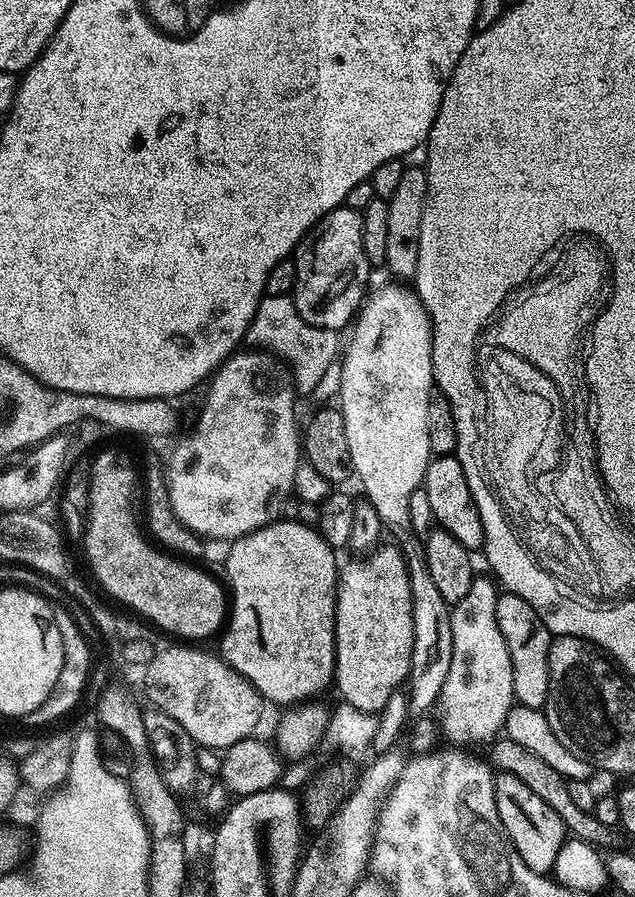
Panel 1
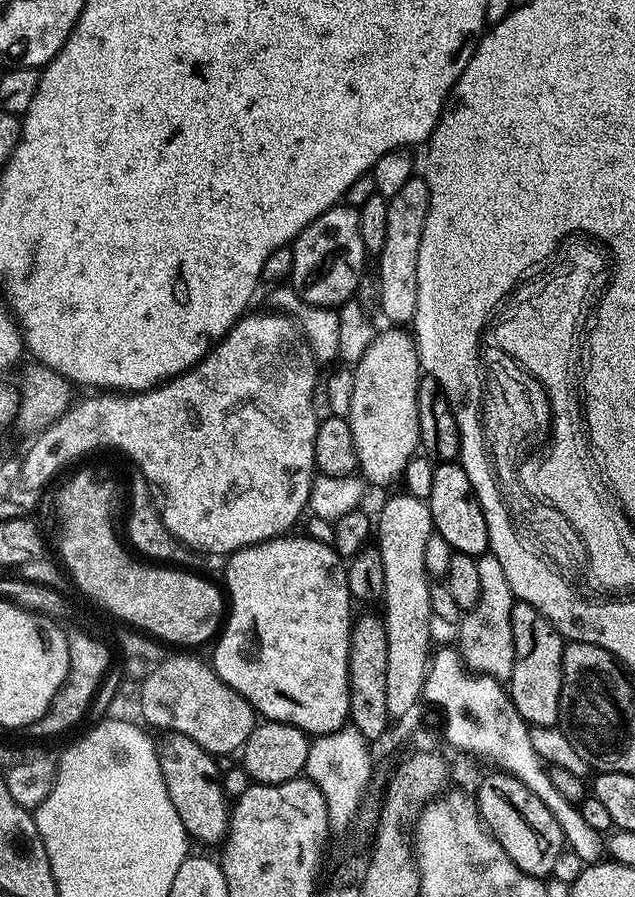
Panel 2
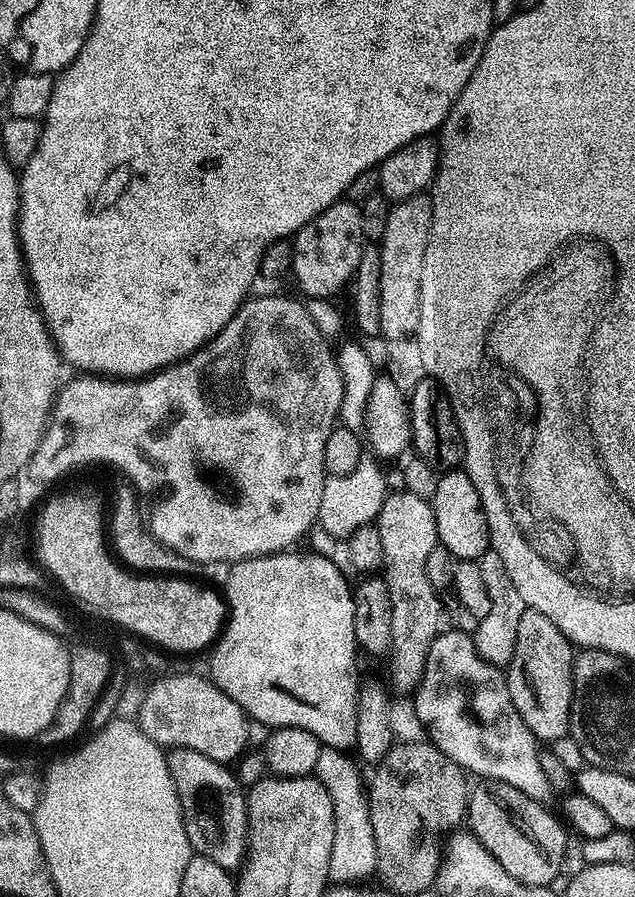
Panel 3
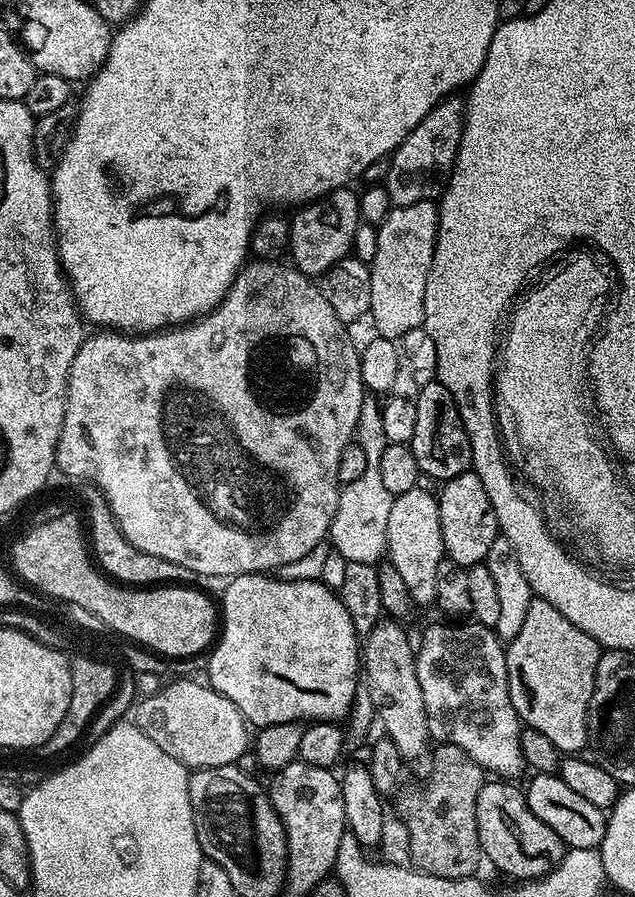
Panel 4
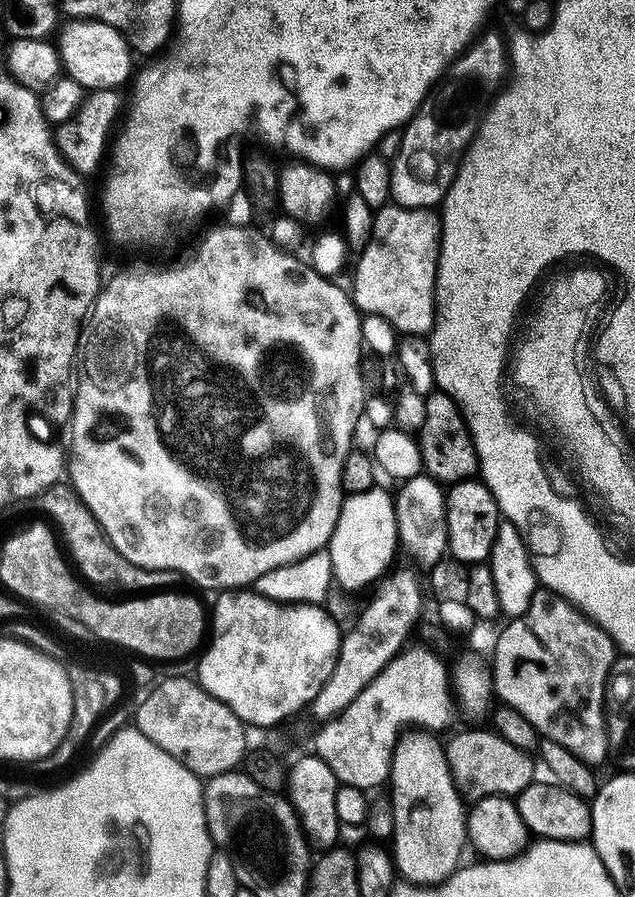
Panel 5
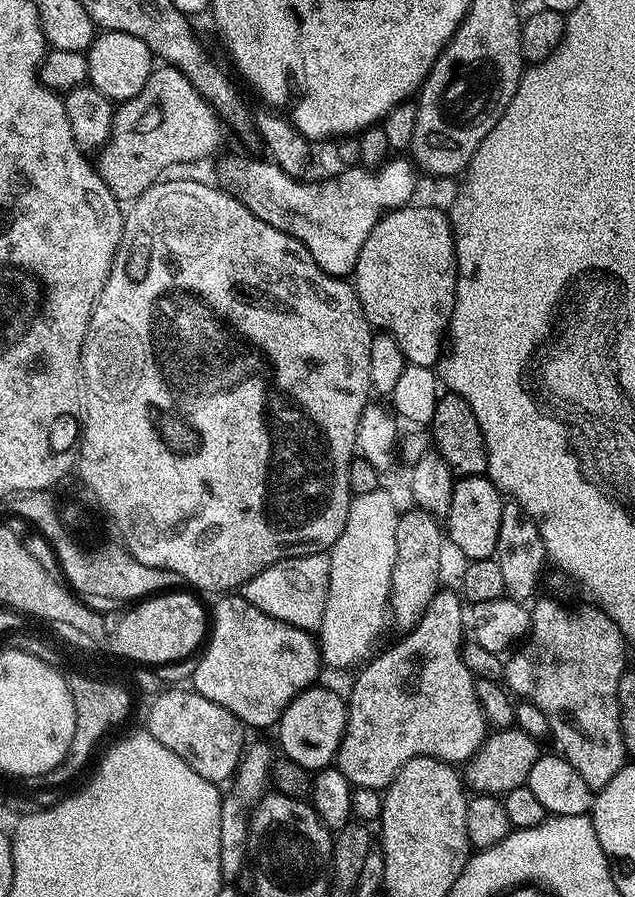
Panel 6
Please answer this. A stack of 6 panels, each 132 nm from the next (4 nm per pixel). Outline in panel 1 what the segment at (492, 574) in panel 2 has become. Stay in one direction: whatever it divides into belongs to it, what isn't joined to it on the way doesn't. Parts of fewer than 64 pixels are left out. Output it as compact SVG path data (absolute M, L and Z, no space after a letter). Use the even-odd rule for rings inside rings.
M473 579L470 591L462 602L451 605L451 633L453 634L453 654L450 659L450 672L446 675L438 701L438 724L456 744L480 744L497 739L498 733L506 722L507 712L514 705L514 678L510 666L510 650L506 650L506 638L502 638L502 630L498 630L496 617L496 598L498 588L491 579Z

